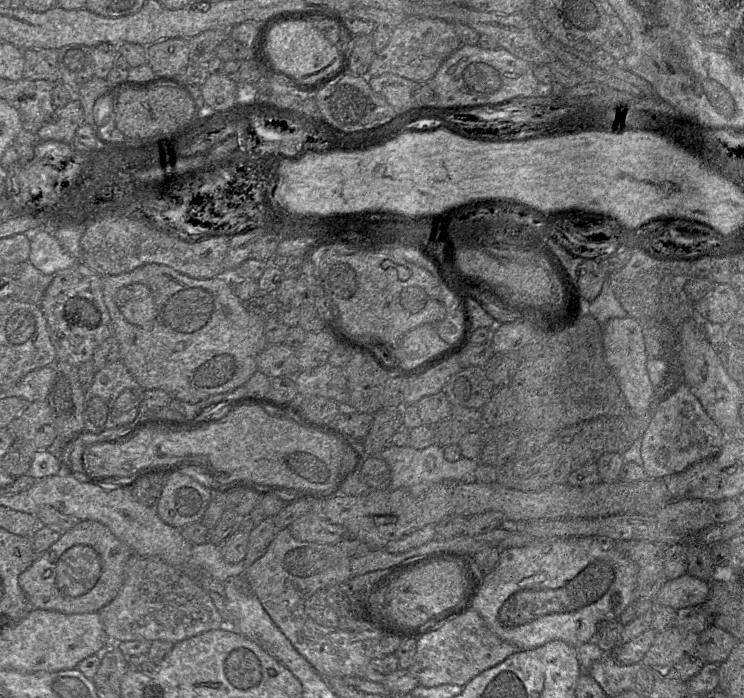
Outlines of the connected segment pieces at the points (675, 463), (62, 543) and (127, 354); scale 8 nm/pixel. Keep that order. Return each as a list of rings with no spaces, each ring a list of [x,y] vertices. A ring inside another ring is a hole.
[[[684,382],[674,392],[656,402],[650,424],[642,436],[641,456],[648,478],[667,477],[686,470],[691,465],[715,456],[727,441],[727,434],[709,416],[699,399]]]
[[[79,521],[20,574],[19,585],[33,608],[65,614],[98,612],[118,595],[126,563],[133,553],[102,523]]]
[[[150,263],[130,272],[102,276],[102,288],[113,336],[118,342],[119,360],[144,390],[163,390],[173,399],[197,403],[244,386],[258,371],[256,357],[268,346],[264,336],[266,319],[247,310],[244,302],[234,293],[230,275],[197,279],[167,265]],[[133,283],[144,284],[153,300],[153,312],[145,312],[144,324],[127,320],[116,303],[118,290]]]

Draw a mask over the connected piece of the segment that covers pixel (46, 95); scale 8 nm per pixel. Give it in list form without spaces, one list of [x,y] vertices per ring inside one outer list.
[[[27,79],[24,96],[19,101],[23,129],[36,134],[51,118],[55,110],[52,102],[54,84],[47,80]]]

